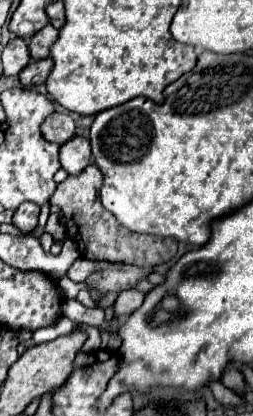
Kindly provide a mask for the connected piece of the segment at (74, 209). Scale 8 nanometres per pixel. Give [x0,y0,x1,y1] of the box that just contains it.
[52,164,178,268]

